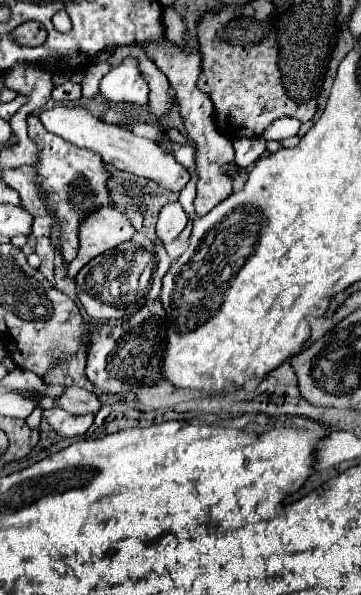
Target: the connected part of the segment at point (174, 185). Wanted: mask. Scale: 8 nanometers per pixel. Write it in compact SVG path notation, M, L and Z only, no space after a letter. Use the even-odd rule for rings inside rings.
M53 105L53 107L45 109L45 111L41 111L39 119L41 119L41 123L45 125L47 131L63 137L65 141L69 141L69 143L73 143L77 147L91 149L91 151L99 153L105 163L111 163L121 171L127 171L127 173L157 181L159 185L163 185L169 191L181 191L185 187L185 183L189 181L187 169L181 163L177 163L173 155L165 153L155 141L139 137L139 135L135 135L133 131L129 131L129 129L125 129L121 125L109 125L109 123L101 121L99 117L95 117L85 107Z

